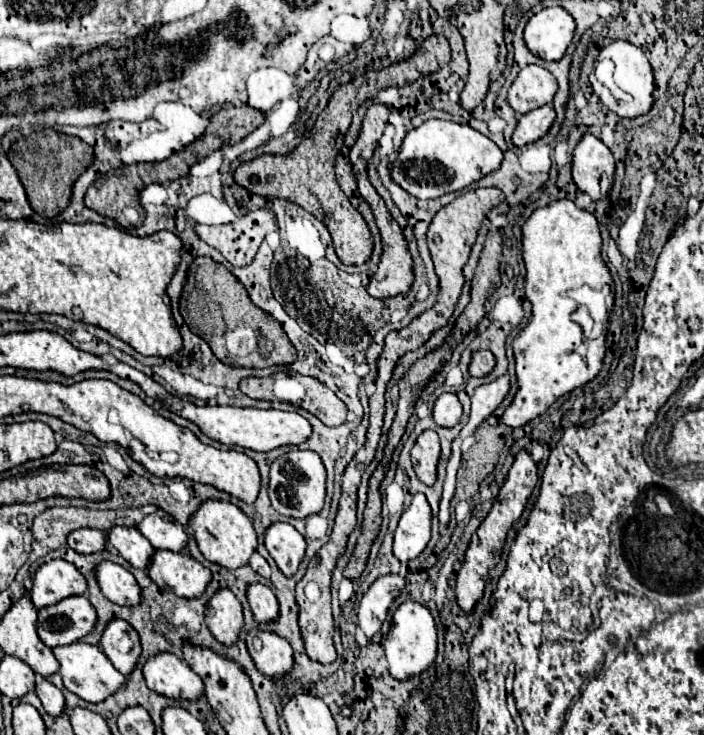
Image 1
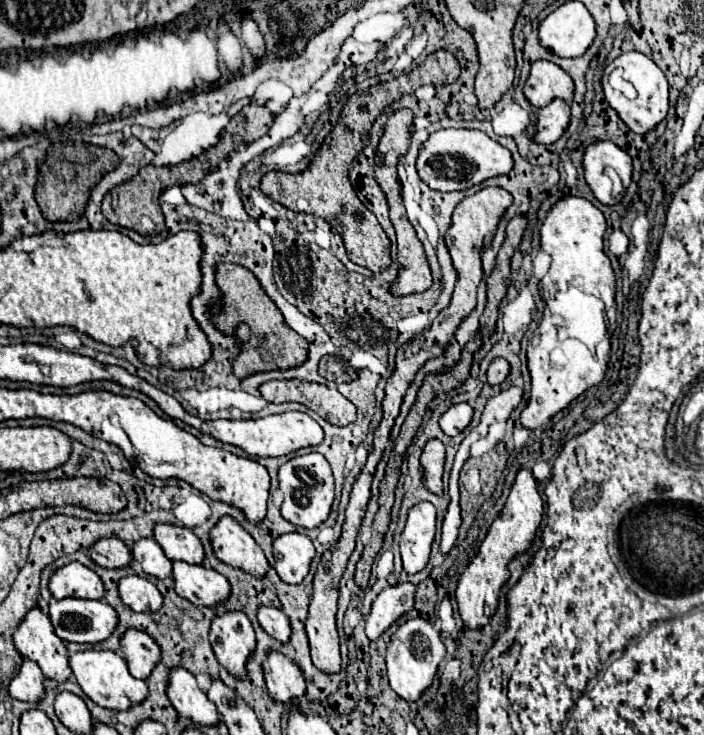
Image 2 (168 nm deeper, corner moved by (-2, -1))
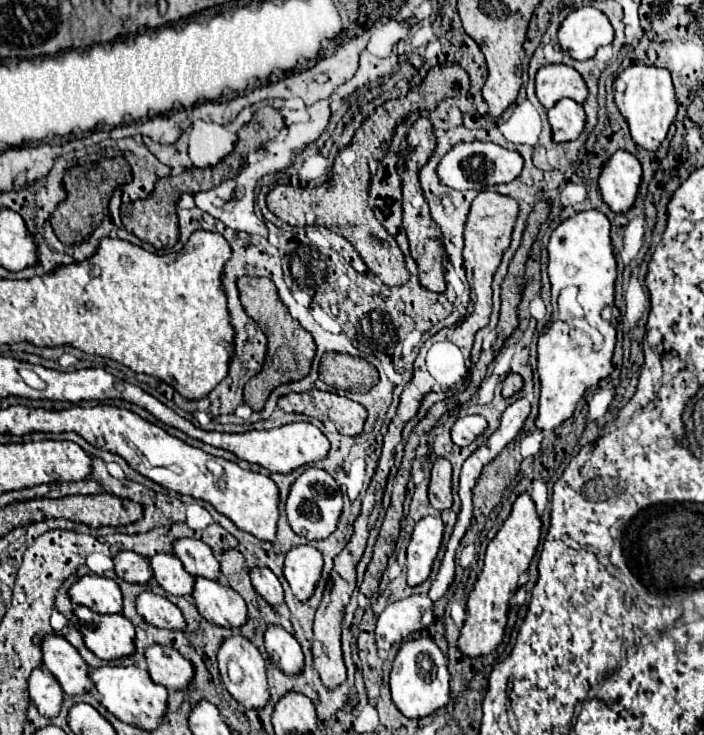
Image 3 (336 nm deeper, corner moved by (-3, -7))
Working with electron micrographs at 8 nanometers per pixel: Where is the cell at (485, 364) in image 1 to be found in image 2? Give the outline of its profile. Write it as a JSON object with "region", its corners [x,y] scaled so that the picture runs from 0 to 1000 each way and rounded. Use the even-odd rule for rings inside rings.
{"region":[[[702,488],[702,491],[696,494],[696,499],[693,499],[693,507],[690,507],[696,524],[710,524],[710,521],[716,521],[716,516],[719,516],[722,510],[724,510],[724,497],[719,494],[719,488]]]}

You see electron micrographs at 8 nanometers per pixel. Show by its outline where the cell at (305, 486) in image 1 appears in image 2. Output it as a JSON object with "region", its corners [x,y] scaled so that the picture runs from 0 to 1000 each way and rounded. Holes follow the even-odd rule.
{"region":[[[438,616],[429,622],[418,622],[409,630],[403,630],[395,641],[398,665],[403,671],[401,684],[401,703],[412,709],[415,714],[446,720],[455,712],[460,712],[469,701],[469,690],[474,682],[474,649],[472,638],[460,619],[455,616]]]}

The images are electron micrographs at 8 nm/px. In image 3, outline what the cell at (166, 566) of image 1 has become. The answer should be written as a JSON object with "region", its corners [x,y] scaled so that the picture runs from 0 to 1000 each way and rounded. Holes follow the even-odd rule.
{"region":[[[277,785],[271,812],[280,831],[297,848],[314,853],[342,853],[351,845],[351,826],[345,812],[334,801],[320,799],[311,790]]]}

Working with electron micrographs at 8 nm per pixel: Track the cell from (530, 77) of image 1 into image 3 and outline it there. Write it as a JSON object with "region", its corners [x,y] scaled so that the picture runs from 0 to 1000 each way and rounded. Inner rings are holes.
{"region":[[[774,88],[760,102],[760,127],[768,143],[783,148],[800,132],[828,140],[834,132],[834,116],[814,91]]]}

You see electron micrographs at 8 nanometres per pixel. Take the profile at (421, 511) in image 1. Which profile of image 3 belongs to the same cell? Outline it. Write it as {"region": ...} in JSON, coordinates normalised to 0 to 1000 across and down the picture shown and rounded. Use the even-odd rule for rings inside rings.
{"region":[[[601,703],[589,712],[584,736],[578,741],[578,793],[601,793],[615,771],[629,733],[629,709],[621,703]]]}

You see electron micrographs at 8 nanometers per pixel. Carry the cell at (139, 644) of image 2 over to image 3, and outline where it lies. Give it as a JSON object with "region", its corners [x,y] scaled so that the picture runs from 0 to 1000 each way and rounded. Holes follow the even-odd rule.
{"region":[[[212,878],[206,883],[206,899],[209,899],[209,913],[214,918],[214,927],[237,935],[240,940],[266,935],[274,921],[271,902],[260,897],[254,886],[249,886],[246,880]]]}

